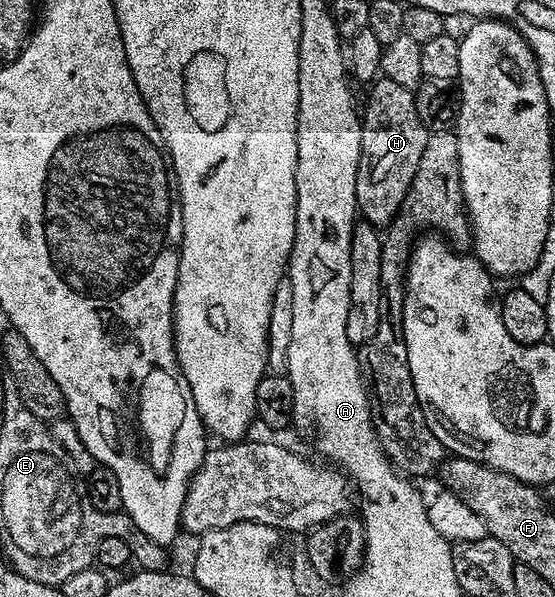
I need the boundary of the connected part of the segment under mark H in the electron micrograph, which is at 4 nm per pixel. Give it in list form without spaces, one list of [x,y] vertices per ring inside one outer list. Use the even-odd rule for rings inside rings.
[[[382,76],[370,83],[367,107],[362,107],[361,156],[357,168],[357,214],[376,228],[386,228],[403,209],[403,201],[413,184],[421,152],[425,152],[429,131],[417,116],[417,104],[412,91],[393,84]]]

